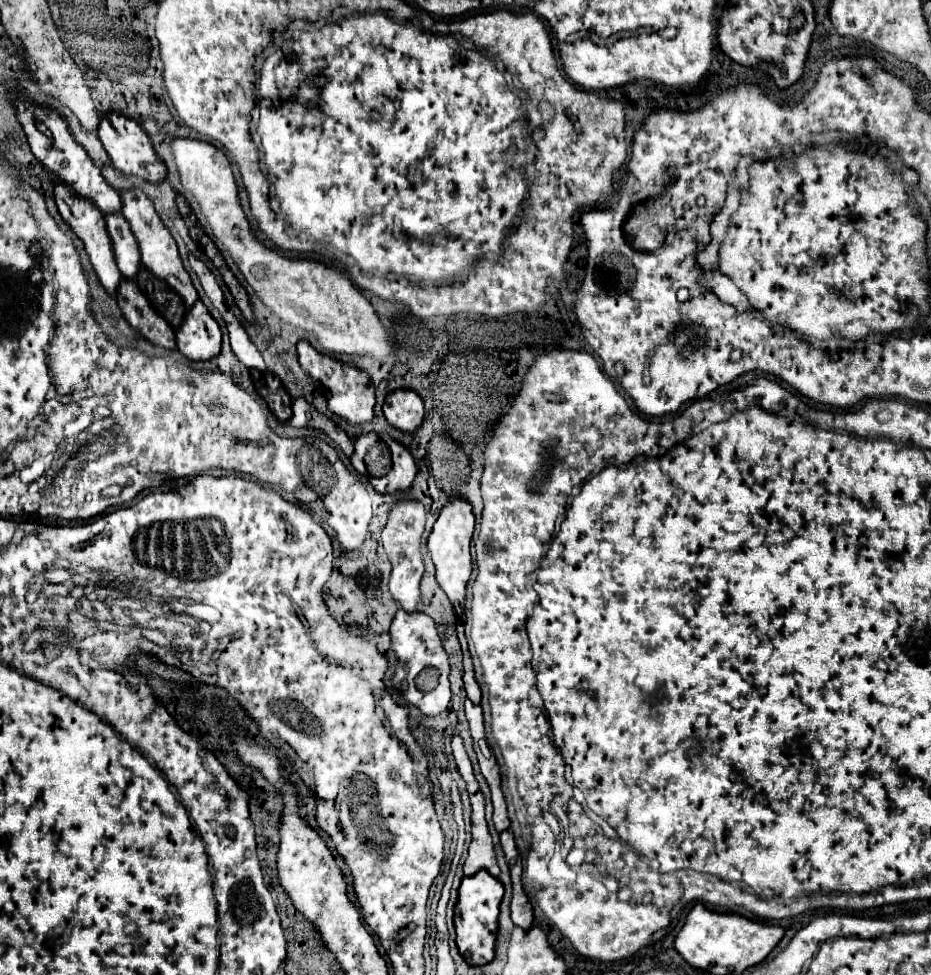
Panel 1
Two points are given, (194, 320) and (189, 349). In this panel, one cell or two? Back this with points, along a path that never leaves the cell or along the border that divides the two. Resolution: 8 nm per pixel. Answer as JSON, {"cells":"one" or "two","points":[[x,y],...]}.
{"cells":"one","points":[[188,336],[193,346]]}

